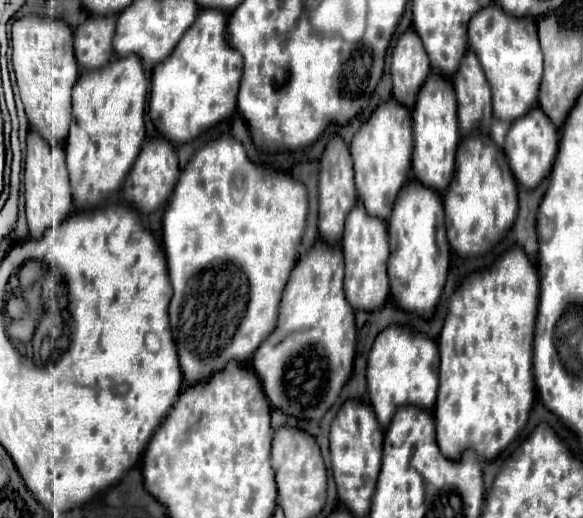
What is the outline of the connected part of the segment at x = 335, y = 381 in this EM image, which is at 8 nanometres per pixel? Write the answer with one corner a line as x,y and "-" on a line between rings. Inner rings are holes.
316,242
316,246
294,266
290,280
282,294
280,320
276,332
260,344
256,356
252,358
252,370
256,372
266,398
274,410
280,410
288,416
294,416
298,422
322,420
322,416
334,406
344,384
348,382
356,356
356,320
354,310
344,296
344,258
340,244
328,246

